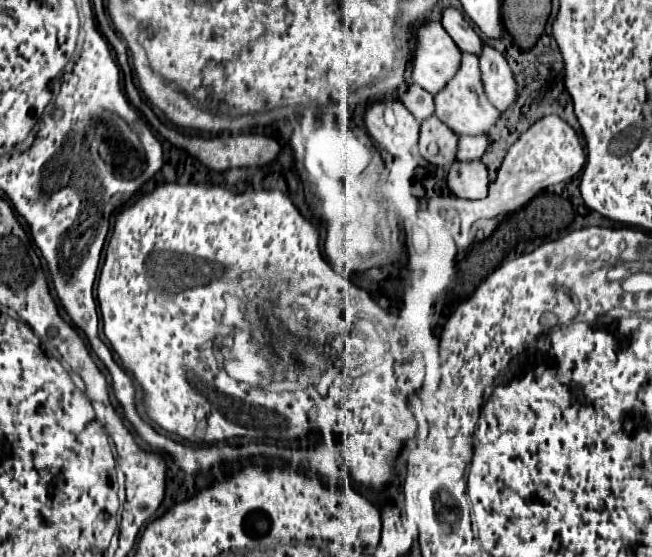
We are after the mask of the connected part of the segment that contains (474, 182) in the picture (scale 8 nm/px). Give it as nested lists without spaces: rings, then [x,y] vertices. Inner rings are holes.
[[[454,161],[448,171],[448,187],[462,199],[484,199],[488,195],[488,169],[484,163]]]

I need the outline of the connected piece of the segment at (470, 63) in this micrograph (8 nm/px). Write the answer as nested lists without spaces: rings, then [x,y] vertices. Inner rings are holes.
[[[464,53],[464,61],[460,67],[460,73],[440,91],[436,97],[436,117],[446,123],[456,135],[486,135],[490,137],[492,127],[500,119],[500,111],[488,101],[484,87],[482,87],[482,73],[480,73],[480,63],[476,55]]]

